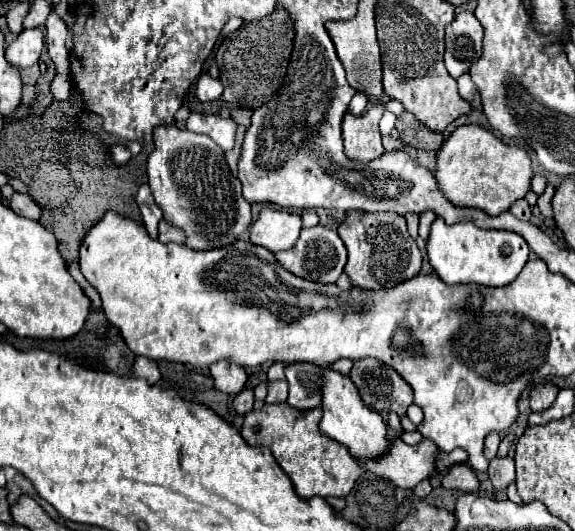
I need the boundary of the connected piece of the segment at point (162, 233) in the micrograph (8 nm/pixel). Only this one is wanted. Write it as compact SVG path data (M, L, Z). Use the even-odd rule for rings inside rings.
M162 219L158 225L159 235L158 240L163 243L175 242L183 244L185 242L185 235L181 229L178 229L166 220Z

